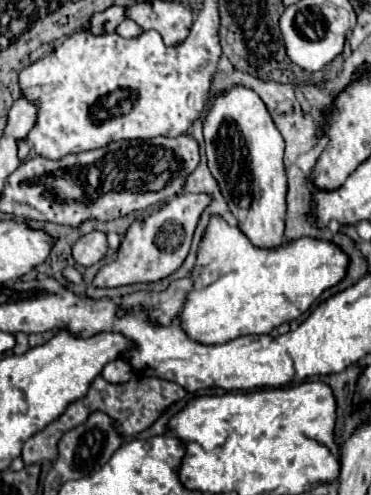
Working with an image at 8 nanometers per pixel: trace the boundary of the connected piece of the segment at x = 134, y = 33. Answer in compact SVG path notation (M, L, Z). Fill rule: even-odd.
M127 19L127 21L123 21L123 23L117 27L117 33L119 33L121 37L131 39L131 37L139 37L139 33L143 33L143 29L141 29L139 25L135 25L135 21Z

